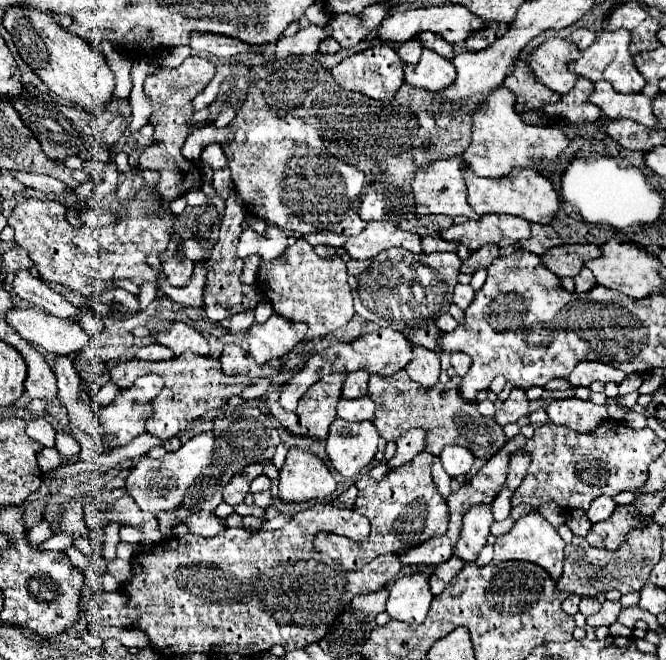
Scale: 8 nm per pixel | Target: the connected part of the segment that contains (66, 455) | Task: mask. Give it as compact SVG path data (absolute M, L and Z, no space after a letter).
M58 432L56 434L56 448L62 454L62 458L66 460L66 464L76 462L76 456L80 452L80 444L72 436L68 436L66 432Z

